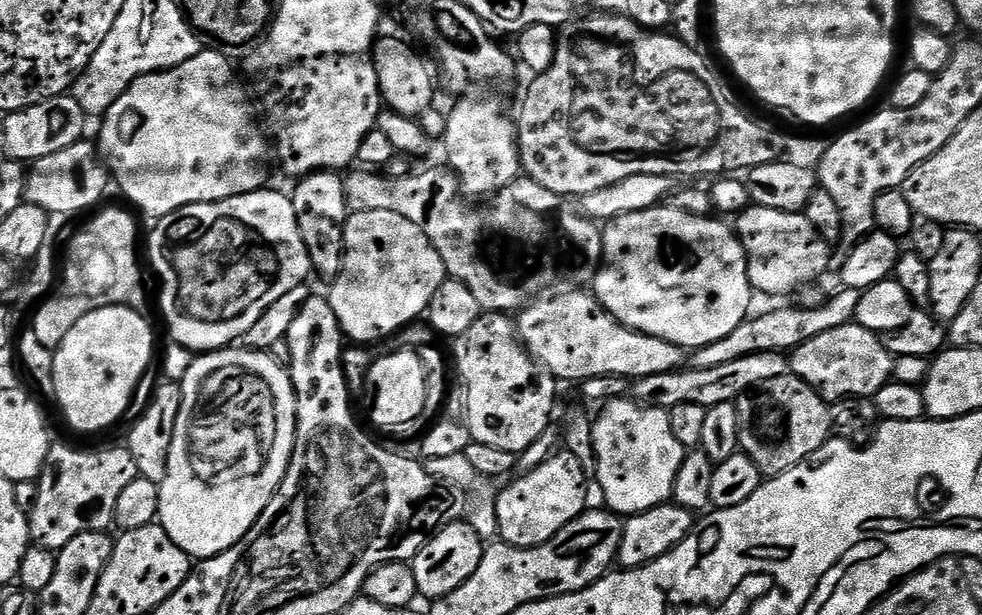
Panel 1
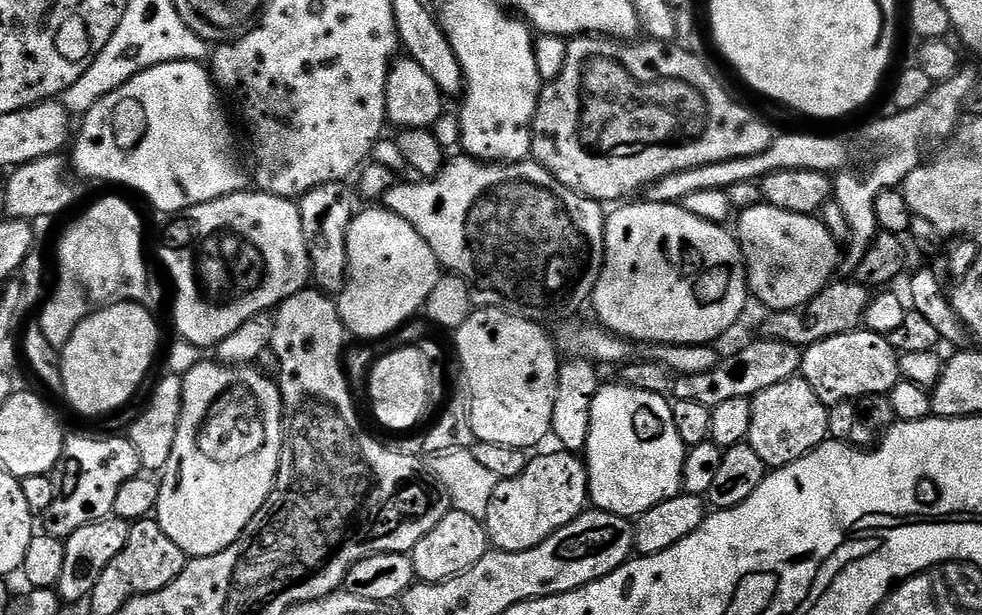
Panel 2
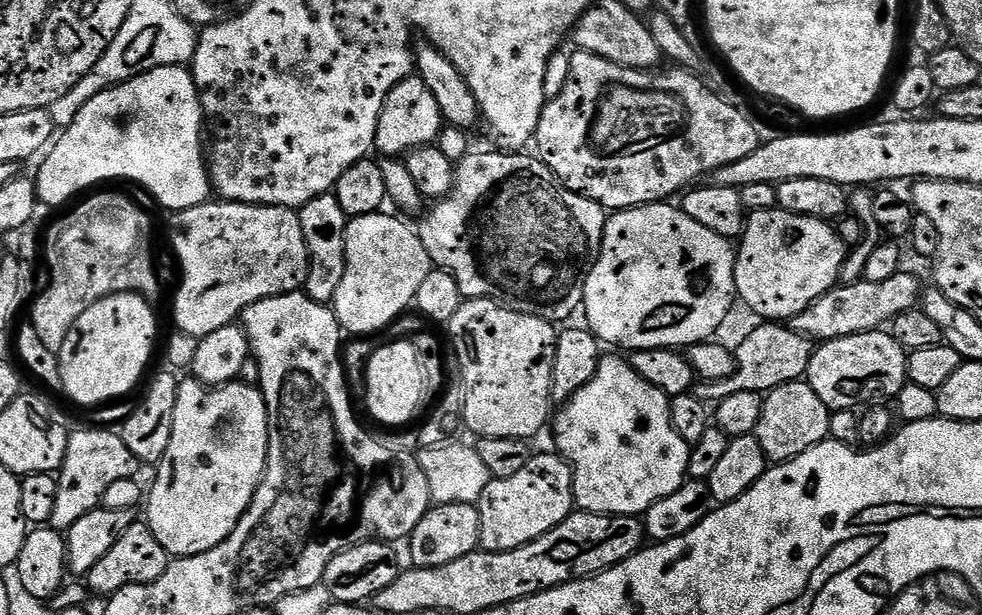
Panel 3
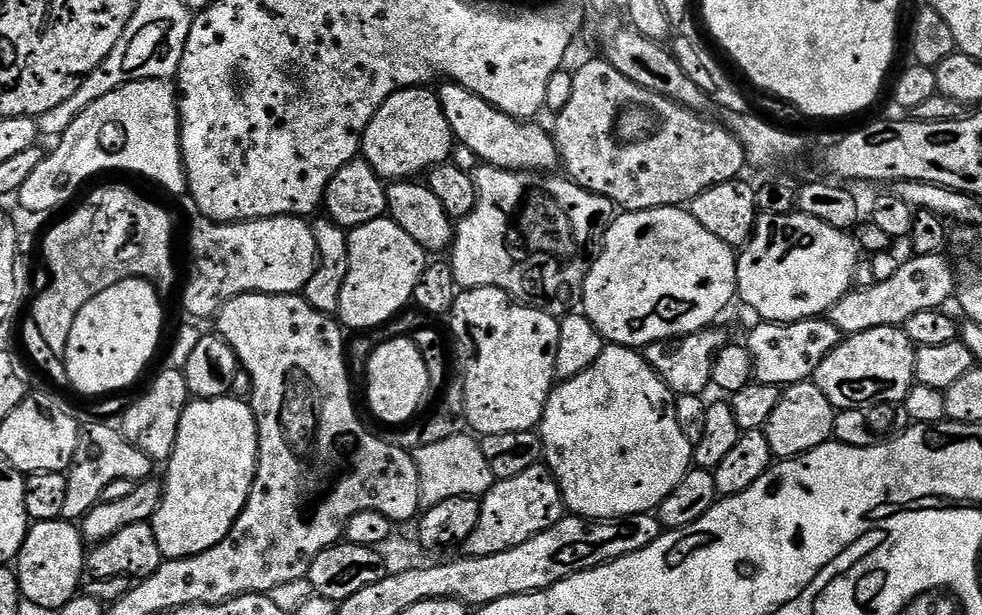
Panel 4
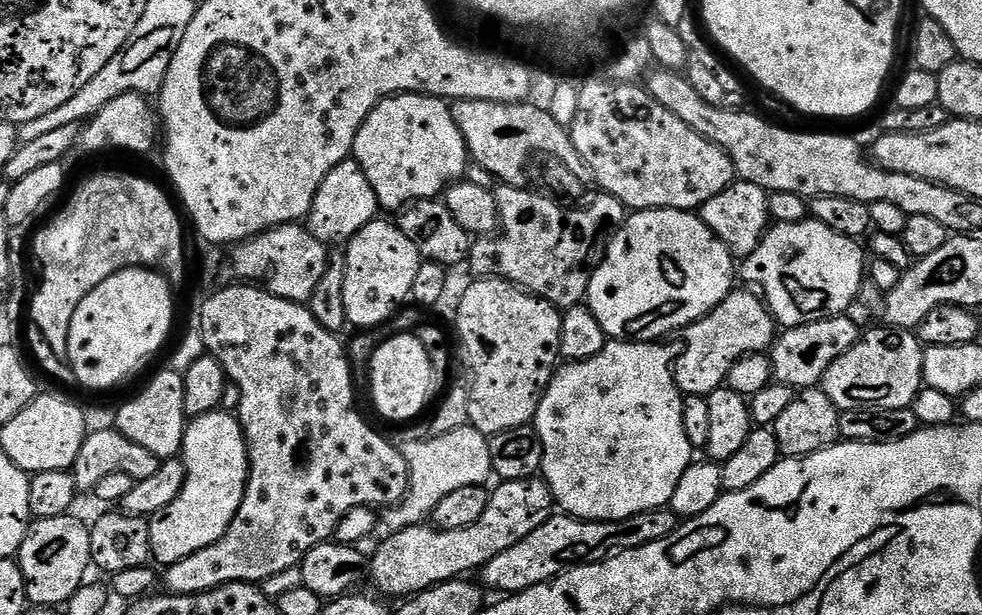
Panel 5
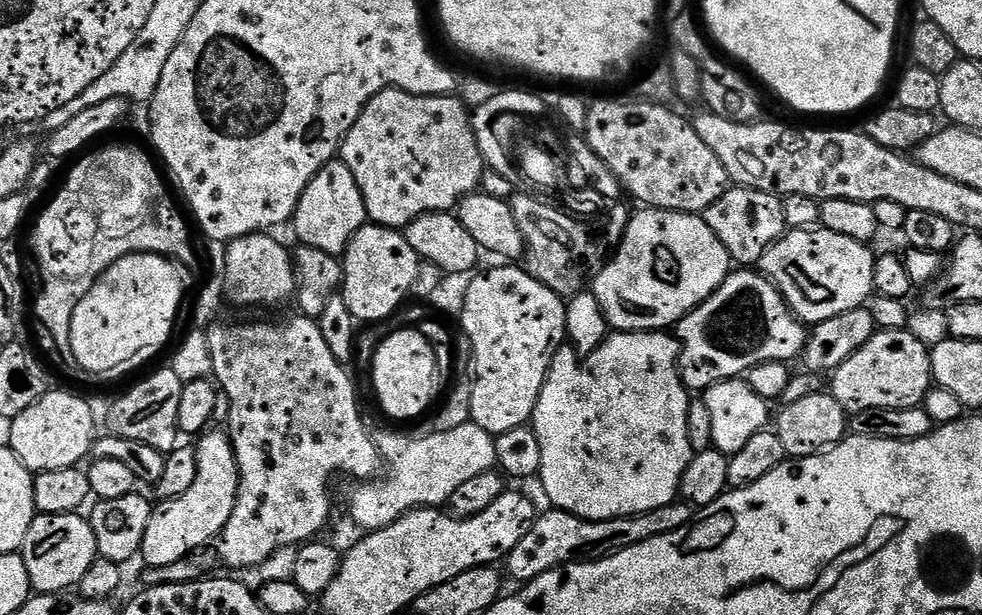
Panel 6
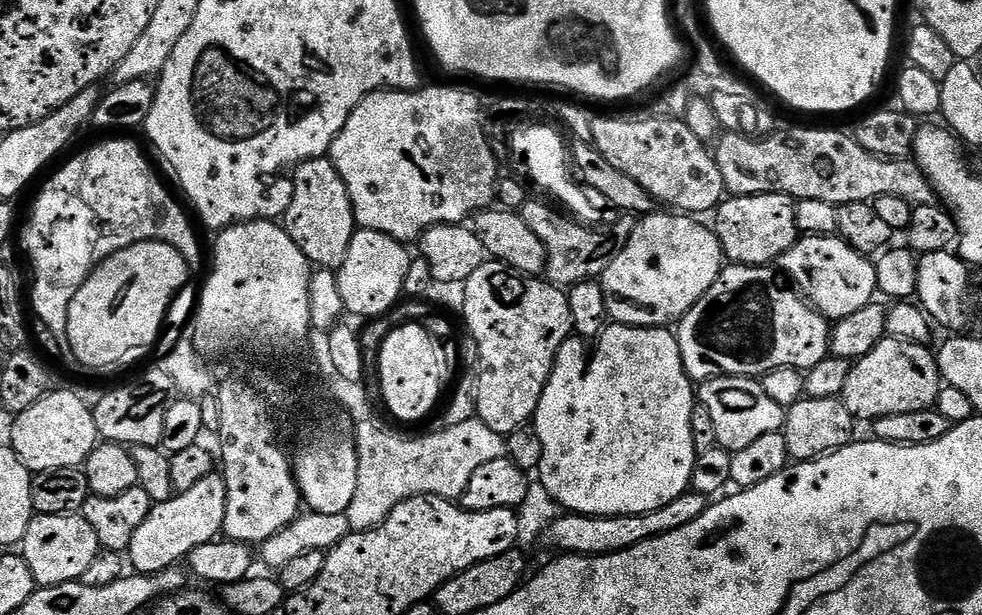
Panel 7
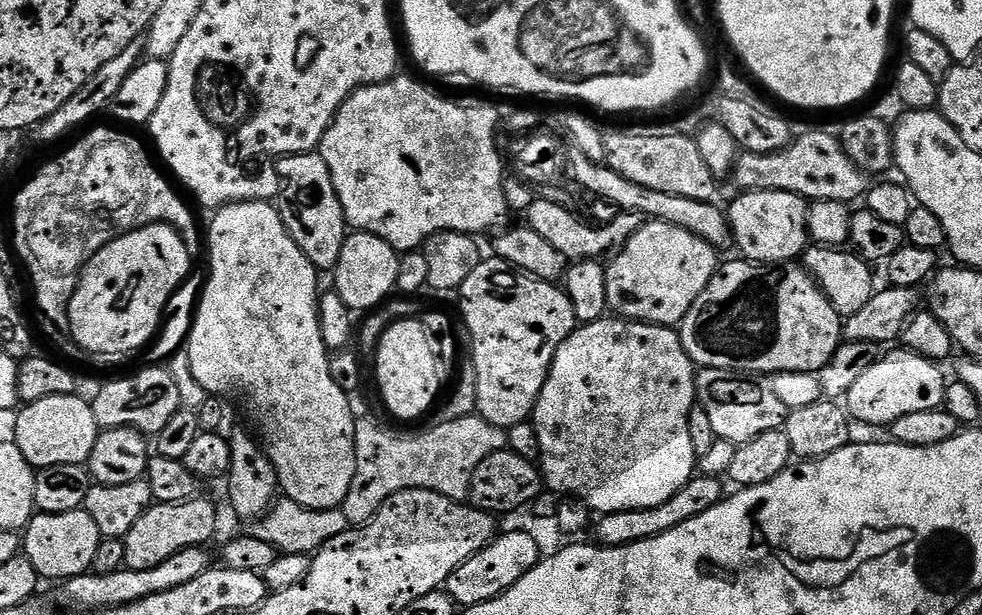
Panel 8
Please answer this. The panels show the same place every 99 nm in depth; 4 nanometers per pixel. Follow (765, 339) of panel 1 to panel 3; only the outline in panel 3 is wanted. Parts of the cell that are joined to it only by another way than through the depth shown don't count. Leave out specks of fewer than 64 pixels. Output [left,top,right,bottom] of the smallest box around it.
[790,270,922,342]

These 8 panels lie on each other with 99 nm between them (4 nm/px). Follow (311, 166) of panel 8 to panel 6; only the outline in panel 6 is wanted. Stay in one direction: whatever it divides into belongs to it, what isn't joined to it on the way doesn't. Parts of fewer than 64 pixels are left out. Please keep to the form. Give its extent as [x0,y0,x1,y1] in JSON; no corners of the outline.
[290,158,369,258]

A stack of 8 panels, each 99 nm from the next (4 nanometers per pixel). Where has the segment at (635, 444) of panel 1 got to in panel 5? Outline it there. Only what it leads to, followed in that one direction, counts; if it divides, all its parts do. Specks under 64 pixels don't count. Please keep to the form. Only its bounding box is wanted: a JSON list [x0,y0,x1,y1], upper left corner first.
[534,340,694,520]

